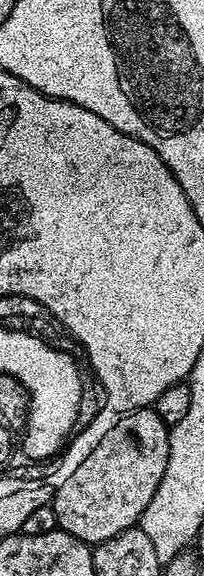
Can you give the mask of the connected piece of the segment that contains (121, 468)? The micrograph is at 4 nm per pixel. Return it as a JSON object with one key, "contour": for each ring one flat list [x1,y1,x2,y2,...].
{"contour":[[154,408,125,414,70,480,55,487,56,526,88,543,108,541,121,531,136,528,161,483,161,475,165,475,170,438,169,426,156,415]]}

